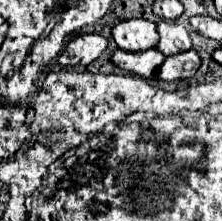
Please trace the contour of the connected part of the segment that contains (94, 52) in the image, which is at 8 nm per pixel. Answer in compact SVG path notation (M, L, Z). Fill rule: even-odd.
M90 33L90 35L76 35L62 51L60 65L90 65L94 59L102 55L102 51L108 47L108 39L102 35Z

